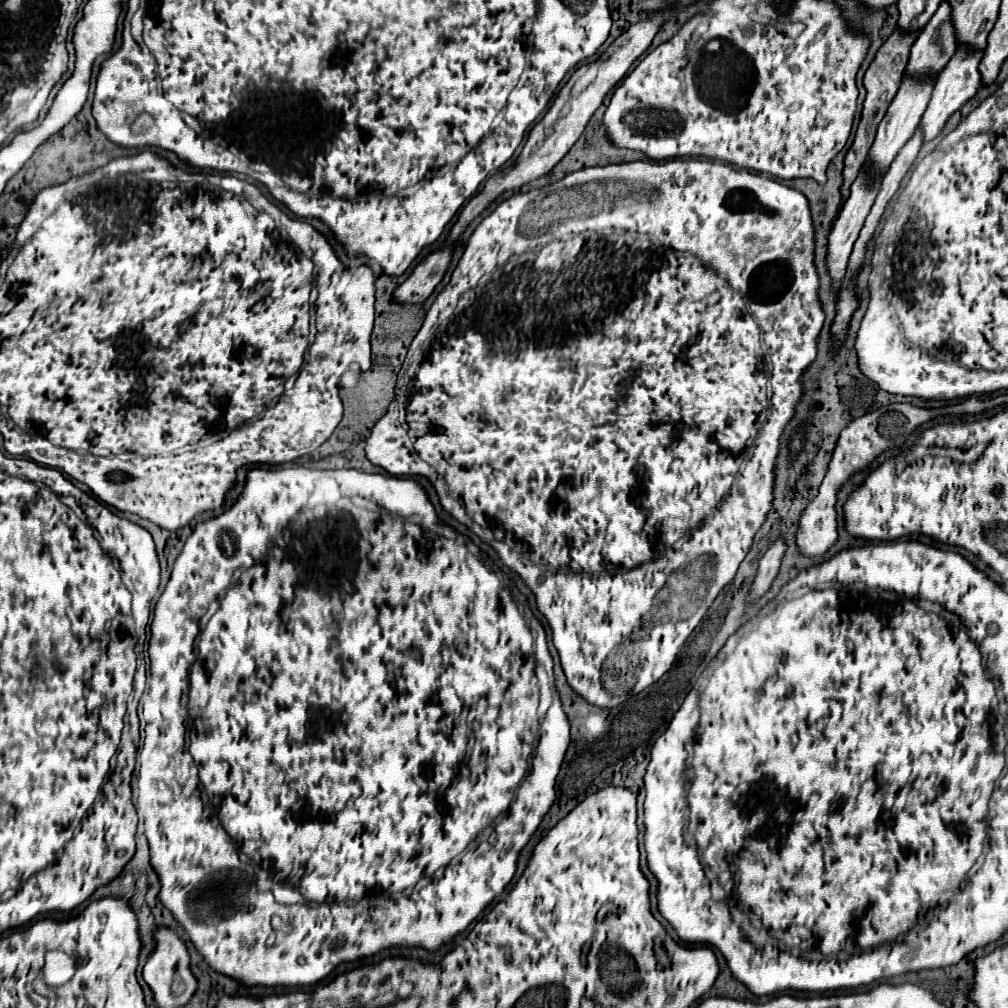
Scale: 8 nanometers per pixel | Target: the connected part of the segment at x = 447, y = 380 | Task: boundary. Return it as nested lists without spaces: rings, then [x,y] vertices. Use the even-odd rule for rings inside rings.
[[[674,158],[659,160],[658,162],[654,160],[635,160],[635,162],[625,162],[625,164],[592,166],[569,174],[567,180],[569,180],[569,184],[565,186],[565,190],[563,190],[563,184],[561,184],[561,180],[559,180],[559,182],[557,182],[559,188],[553,188],[553,192],[549,192],[549,188],[547,188],[547,192],[545,192],[545,188],[539,188],[539,190],[529,190],[529,192],[525,192],[525,194],[515,194],[515,196],[511,196],[509,200],[501,202],[501,204],[495,208],[495,212],[493,212],[491,216],[487,216],[487,218],[477,226],[477,230],[473,232],[473,236],[471,236],[469,242],[467,242],[467,248],[465,248],[465,252],[463,252],[463,256],[461,256],[457,268],[455,268],[453,274],[451,274],[449,284],[437,294],[437,298],[435,298],[433,305],[426,314],[422,327],[409,347],[411,349],[408,350],[404,366],[411,365],[411,368],[405,372],[405,378],[403,378],[403,380],[397,384],[397,388],[395,388],[395,402],[397,402],[397,406],[399,406],[399,422],[401,422],[401,424],[397,424],[397,406],[393,404],[393,406],[389,408],[389,412],[373,426],[371,436],[369,436],[369,440],[367,440],[365,452],[367,452],[367,458],[369,458],[375,466],[385,468],[389,474],[395,474],[395,476],[411,476],[411,474],[413,474],[413,476],[425,476],[425,478],[429,478],[429,474],[435,476],[435,478],[429,478],[429,480],[431,480],[433,484],[435,484],[435,480],[437,480],[439,486],[435,486],[435,488],[437,488],[437,492],[439,492],[439,498],[441,498],[443,508],[445,508],[447,512],[451,512],[451,516],[455,516],[455,518],[457,518],[459,522],[463,522],[463,524],[469,524],[469,520],[471,520],[471,522],[475,522],[477,526],[481,526],[481,528],[483,528],[483,534],[485,534],[483,540],[485,540],[487,544],[491,544],[491,546],[497,550],[497,554],[499,554],[499,558],[503,560],[503,564],[505,564],[507,568],[515,570],[515,572],[525,580],[525,584],[529,586],[529,590],[537,596],[537,608],[539,608],[539,612],[547,618],[547,622],[549,622],[549,626],[551,626],[553,644],[555,644],[555,648],[557,648],[557,652],[559,652],[561,666],[563,666],[563,672],[565,672],[565,676],[567,676],[569,686],[571,686],[579,696],[583,696],[589,704],[593,704],[593,706],[599,706],[599,708],[615,708],[615,706],[619,704],[619,701],[625,700],[625,698],[629,696],[639,694],[641,690],[645,690],[647,686],[651,686],[653,682],[657,682],[657,680],[671,668],[671,664],[675,662],[677,652],[679,652],[679,648],[683,646],[683,642],[689,638],[689,634],[691,634],[691,632],[695,630],[695,626],[701,622],[701,618],[705,616],[705,612],[709,610],[709,606],[713,604],[713,600],[717,598],[717,594],[723,590],[723,586],[729,584],[729,582],[733,580],[733,576],[735,576],[739,564],[743,562],[745,554],[749,552],[749,546],[751,546],[751,542],[753,542],[755,532],[757,532],[757,530],[761,528],[761,524],[765,522],[765,516],[767,516],[767,512],[771,510],[771,500],[773,500],[773,466],[775,466],[775,458],[777,458],[777,452],[779,452],[779,436],[781,436],[785,424],[793,418],[793,412],[795,412],[793,408],[795,408],[795,404],[801,400],[803,388],[801,388],[801,384],[799,384],[799,376],[801,376],[801,372],[803,372],[803,370],[815,360],[815,356],[817,356],[817,336],[819,336],[821,326],[823,326],[823,310],[821,310],[821,304],[819,304],[819,300],[817,300],[819,278],[817,278],[817,272],[815,272],[815,266],[813,266],[813,248],[815,248],[815,242],[813,242],[813,222],[811,222],[807,198],[805,198],[801,192],[797,192],[797,190],[793,190],[793,188],[787,188],[787,186],[783,186],[783,184],[771,180],[771,178],[765,176],[765,174],[755,174],[755,172],[750,172],[746,169],[737,170],[737,168],[725,162],[715,160],[711,162],[710,160],[703,160],[701,158],[690,158],[688,160]],[[633,186],[635,186],[635,190],[625,198],[625,204],[623,204],[623,198],[617,196],[615,192],[625,192],[625,188],[633,188]],[[647,188],[653,188],[655,192],[649,194]],[[655,240],[661,242],[663,246],[673,248],[673,250],[691,252],[693,256],[673,256],[673,252],[669,252],[669,248],[665,248],[665,256],[663,256],[663,248],[661,248]],[[703,556],[707,556],[707,558],[711,560],[711,566],[715,568],[715,570],[711,570],[711,572],[715,572],[715,574],[711,574],[711,584],[705,580],[705,574],[707,574],[705,570],[681,568],[681,566],[689,566],[691,562],[695,562],[695,560],[699,560],[699,558],[703,558]],[[651,608],[653,608],[653,624],[655,624],[657,620],[661,620],[661,622],[655,624],[655,628],[651,628],[651,632],[645,632],[643,616],[645,616]],[[637,658],[639,658],[639,664],[641,664],[641,672],[639,672]]]

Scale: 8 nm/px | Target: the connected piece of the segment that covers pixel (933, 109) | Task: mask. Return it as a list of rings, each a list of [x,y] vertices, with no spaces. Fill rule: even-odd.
[[[955,52],[953,60],[949,62],[949,68],[945,68],[945,72],[941,72],[941,80],[937,80],[937,84],[933,88],[931,102],[919,120],[919,128],[923,132],[923,142],[933,142],[941,134],[945,122],[975,96],[975,92],[981,86],[981,74],[979,74],[981,56],[983,56],[983,52],[977,52],[977,56],[967,56],[967,58],[957,56],[957,52]]]

